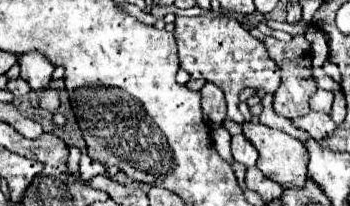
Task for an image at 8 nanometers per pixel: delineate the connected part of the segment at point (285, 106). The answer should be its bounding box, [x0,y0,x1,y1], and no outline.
[265,35,317,119]

